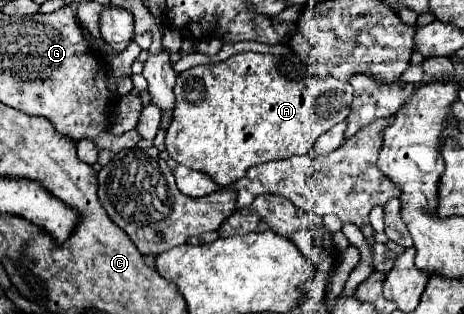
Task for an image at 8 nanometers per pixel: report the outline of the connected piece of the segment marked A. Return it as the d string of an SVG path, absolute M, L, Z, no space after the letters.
M237 53L221 63L197 65L177 75L175 111L167 129L167 153L181 165L213 177L221 187L239 181L253 165L279 161L293 155L307 155L319 135L341 123L349 115L353 89L347 81L329 75L327 69L317 67L309 57L293 55L263 55Z

